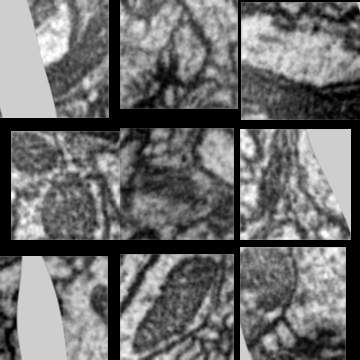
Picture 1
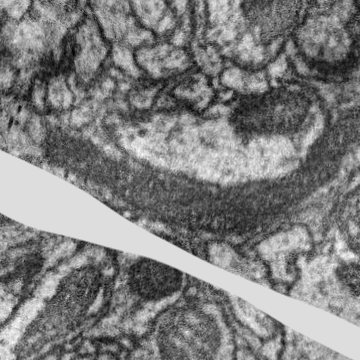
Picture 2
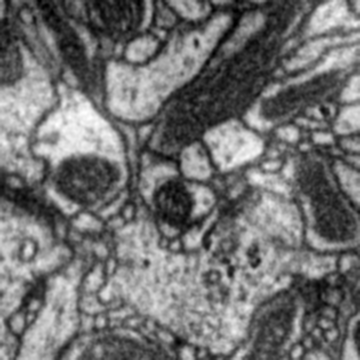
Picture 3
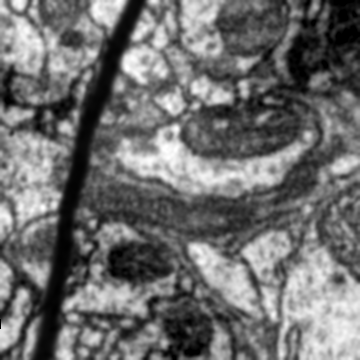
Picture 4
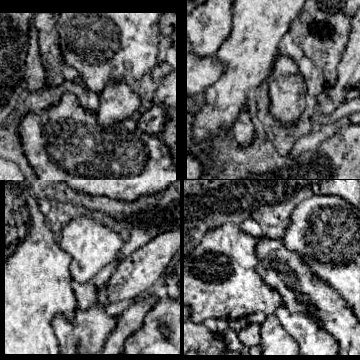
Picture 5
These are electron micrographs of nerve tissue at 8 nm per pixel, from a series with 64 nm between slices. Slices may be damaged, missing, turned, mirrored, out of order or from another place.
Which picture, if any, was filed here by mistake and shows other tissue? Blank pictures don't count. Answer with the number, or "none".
3

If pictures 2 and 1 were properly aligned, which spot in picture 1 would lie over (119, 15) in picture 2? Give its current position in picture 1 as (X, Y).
(218, 17)

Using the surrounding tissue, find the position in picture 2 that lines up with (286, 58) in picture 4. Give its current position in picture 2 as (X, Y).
(306, 36)

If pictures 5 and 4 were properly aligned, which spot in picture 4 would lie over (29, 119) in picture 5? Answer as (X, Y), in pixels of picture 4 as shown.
(319, 104)

